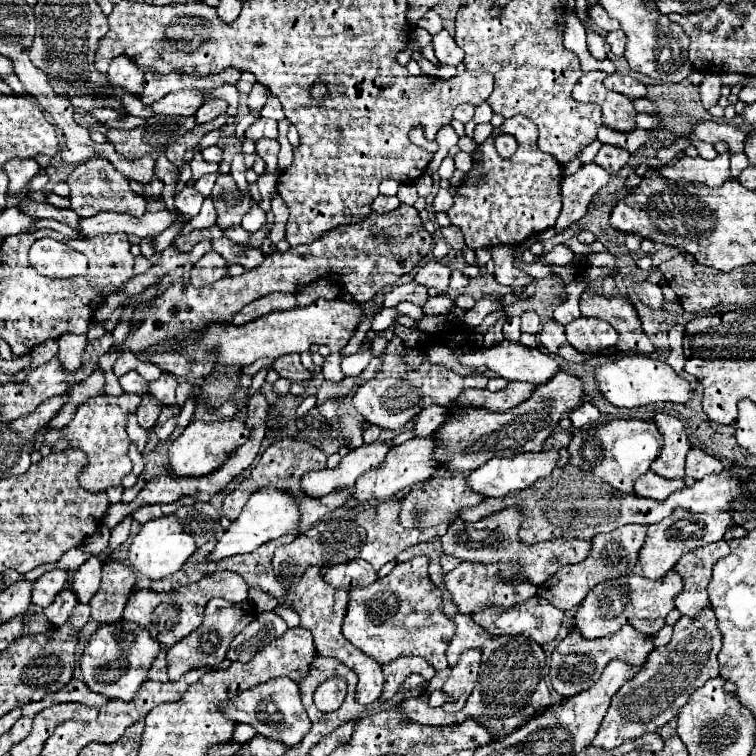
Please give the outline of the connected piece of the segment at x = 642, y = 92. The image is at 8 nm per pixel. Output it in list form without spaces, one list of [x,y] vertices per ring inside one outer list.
[[[614,73],[614,75],[608,75],[604,79],[604,87],[610,89],[610,91],[616,91],[616,93],[622,93],[630,99],[640,99],[640,97],[646,97],[646,85],[628,77],[628,75],[622,75],[622,73]]]

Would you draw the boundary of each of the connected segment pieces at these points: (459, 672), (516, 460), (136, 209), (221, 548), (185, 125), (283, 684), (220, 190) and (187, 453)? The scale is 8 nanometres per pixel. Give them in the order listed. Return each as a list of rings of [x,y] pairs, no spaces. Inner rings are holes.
[[[468,649],[460,655],[458,663],[450,667],[450,677],[446,679],[442,691],[456,697],[456,703],[444,705],[446,711],[454,713],[460,711],[466,705],[466,699],[470,697],[476,681],[478,681],[478,665],[480,665],[480,653],[476,649]]]
[[[558,451],[524,453],[524,455],[514,455],[514,457],[494,457],[486,465],[482,465],[480,469],[472,471],[468,475],[468,483],[476,493],[480,493],[484,497],[504,497],[504,495],[508,495],[512,491],[522,491],[522,489],[530,487],[540,477],[550,475],[552,469],[558,463],[558,457],[560,457]]]
[[[92,157],[78,165],[70,177],[68,177],[68,187],[70,187],[70,209],[78,217],[94,217],[100,211],[116,211],[116,213],[130,213],[130,215],[142,215],[146,213],[146,199],[134,193],[128,185],[128,179],[120,175],[120,171],[114,169],[114,165],[104,159],[104,157]]]
[[[266,487],[266,489],[258,489],[256,493],[252,493],[252,497],[248,499],[244,511],[240,513],[240,517],[236,521],[232,521],[232,525],[226,529],[224,537],[218,541],[216,549],[210,553],[212,561],[218,561],[222,557],[232,557],[232,555],[240,555],[240,553],[250,553],[256,547],[264,545],[270,539],[278,539],[286,533],[298,535],[298,525],[300,525],[300,509],[298,503],[292,499],[292,495],[284,489],[278,487]]]
[[[154,115],[144,127],[136,127],[132,131],[108,129],[106,141],[114,145],[120,157],[134,161],[150,153],[164,153],[168,145],[178,141],[194,125],[194,117]]]
[[[286,677],[270,679],[258,687],[242,691],[234,699],[222,703],[222,713],[226,713],[226,717],[230,717],[232,721],[244,721],[252,725],[258,735],[282,741],[286,747],[294,747],[310,731],[310,719],[302,707],[300,689],[292,679]]]
[[[218,175],[216,179],[216,211],[218,211],[218,227],[226,229],[232,225],[240,225],[246,211],[250,211],[252,195],[242,191],[232,175]]]
[[[226,419],[226,421],[214,421],[214,423],[192,421],[184,429],[184,433],[168,447],[164,461],[178,477],[202,477],[222,467],[226,457],[232,455],[240,445],[244,445],[248,437],[250,437],[250,429],[240,419]]]

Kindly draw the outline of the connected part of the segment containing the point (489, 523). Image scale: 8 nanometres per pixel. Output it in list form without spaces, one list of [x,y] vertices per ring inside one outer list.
[[[502,509],[498,513],[492,513],[490,517],[484,517],[474,523],[464,523],[464,521],[454,521],[446,535],[442,535],[442,547],[446,555],[454,555],[460,561],[478,561],[478,563],[500,563],[502,567],[502,577],[510,579],[514,575],[512,567],[522,569],[522,577],[534,585],[542,585],[542,581],[550,579],[560,567],[564,565],[574,565],[580,563],[588,557],[592,541],[584,539],[550,539],[550,541],[540,541],[536,545],[524,545],[518,537],[520,531],[520,521],[522,513],[516,509]]]

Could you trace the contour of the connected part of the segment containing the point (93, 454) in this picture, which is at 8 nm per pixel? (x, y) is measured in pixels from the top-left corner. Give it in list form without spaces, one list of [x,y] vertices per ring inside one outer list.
[[[122,393],[120,397],[110,397],[110,395],[92,397],[78,407],[78,411],[68,427],[64,427],[60,433],[56,429],[52,433],[50,431],[46,433],[46,437],[44,437],[46,443],[50,443],[50,441],[56,443],[58,439],[68,437],[70,447],[78,447],[88,455],[90,465],[84,469],[84,473],[80,477],[80,481],[82,481],[80,485],[84,489],[88,489],[90,493],[100,493],[112,485],[120,485],[122,477],[132,471],[132,461],[128,457],[130,439],[126,435],[126,417],[130,413],[136,413],[140,401],[142,401],[140,395],[128,395],[128,393]]]

